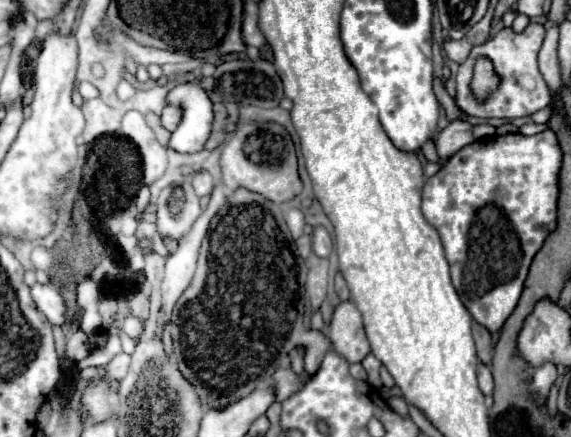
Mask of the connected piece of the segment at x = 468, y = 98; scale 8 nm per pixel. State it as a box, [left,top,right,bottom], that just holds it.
[456,24,550,118]

